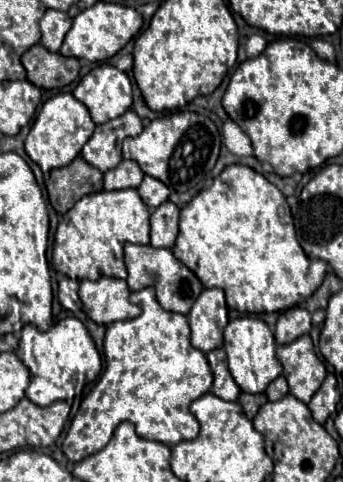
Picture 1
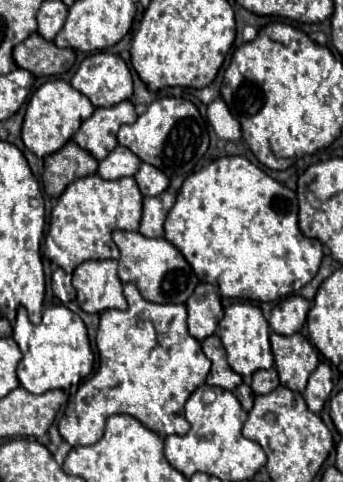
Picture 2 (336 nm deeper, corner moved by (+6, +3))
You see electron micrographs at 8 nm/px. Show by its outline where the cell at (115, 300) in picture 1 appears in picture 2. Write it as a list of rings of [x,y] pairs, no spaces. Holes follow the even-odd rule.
[[[83,261],[73,271],[73,287],[77,289],[77,301],[85,313],[101,313],[105,309],[127,309],[127,301],[123,297],[123,283],[117,275],[117,261]]]

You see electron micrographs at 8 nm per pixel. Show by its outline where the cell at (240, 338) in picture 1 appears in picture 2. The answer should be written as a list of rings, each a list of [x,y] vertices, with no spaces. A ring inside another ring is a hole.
[[[233,303],[225,309],[225,317],[219,321],[217,335],[223,341],[227,351],[227,361],[235,373],[249,379],[257,369],[271,369],[273,367],[273,353],[269,345],[269,323],[263,317],[261,309],[251,303]]]

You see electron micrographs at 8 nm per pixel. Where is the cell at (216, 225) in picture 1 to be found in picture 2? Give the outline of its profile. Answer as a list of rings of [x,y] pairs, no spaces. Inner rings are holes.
[[[239,155],[219,157],[183,181],[177,203],[165,219],[165,239],[183,253],[197,277],[217,285],[223,297],[269,303],[299,293],[299,289],[317,275],[323,259],[323,245],[299,231],[297,211],[295,191],[271,179],[249,159]]]

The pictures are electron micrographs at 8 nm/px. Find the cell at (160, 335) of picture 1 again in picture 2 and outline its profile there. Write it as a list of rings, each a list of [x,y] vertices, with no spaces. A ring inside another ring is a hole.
[[[127,283],[125,299],[129,307],[125,311],[107,309],[101,313],[101,323],[97,328],[97,349],[99,349],[99,369],[89,379],[85,379],[77,393],[70,398],[59,421],[59,433],[69,445],[93,445],[103,435],[105,419],[115,413],[125,413],[141,421],[145,427],[157,431],[159,435],[185,435],[189,423],[183,417],[183,405],[187,397],[205,383],[211,361],[205,357],[201,343],[193,339],[187,331],[187,308],[183,304],[157,304],[145,301],[133,283]]]

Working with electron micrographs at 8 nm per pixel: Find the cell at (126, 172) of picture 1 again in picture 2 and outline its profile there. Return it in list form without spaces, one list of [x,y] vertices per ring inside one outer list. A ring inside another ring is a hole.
[[[117,145],[101,163],[99,163],[99,169],[97,173],[103,177],[103,179],[121,179],[121,177],[129,177],[129,175],[135,175],[137,169],[141,165],[141,159],[129,151],[127,147],[123,145]]]

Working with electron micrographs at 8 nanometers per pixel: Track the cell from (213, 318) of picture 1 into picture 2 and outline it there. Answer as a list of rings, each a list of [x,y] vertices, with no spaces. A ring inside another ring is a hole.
[[[199,283],[185,305],[189,311],[189,333],[197,341],[203,341],[205,337],[213,335],[217,323],[223,317],[219,289],[211,283]]]

